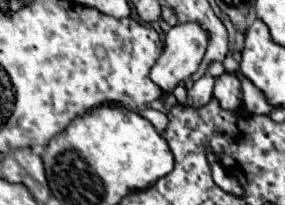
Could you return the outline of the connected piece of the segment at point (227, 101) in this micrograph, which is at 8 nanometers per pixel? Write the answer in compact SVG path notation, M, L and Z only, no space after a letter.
M223 74L221 78L215 80L213 96L217 98L217 102L221 104L223 110L229 110L229 112L239 112L241 110L243 92L241 92L239 80L233 74Z

